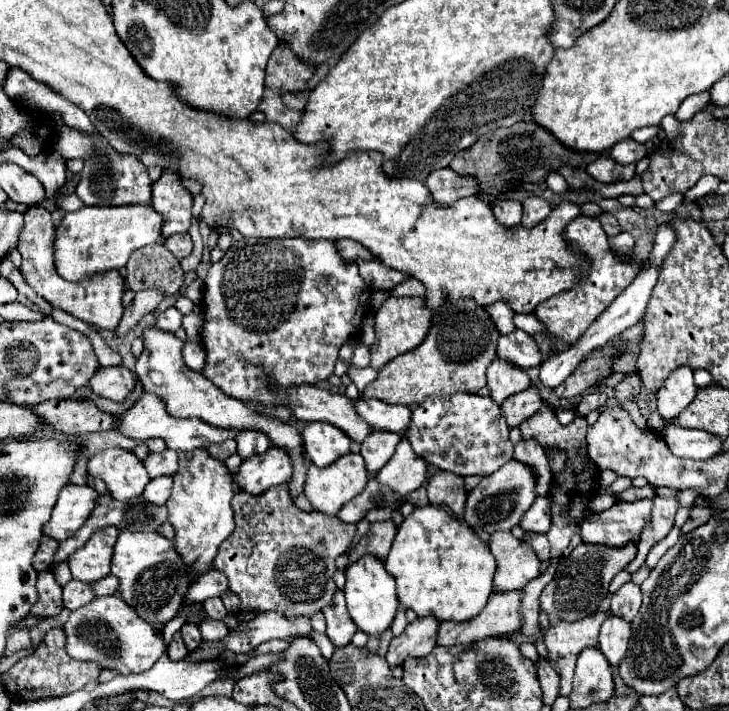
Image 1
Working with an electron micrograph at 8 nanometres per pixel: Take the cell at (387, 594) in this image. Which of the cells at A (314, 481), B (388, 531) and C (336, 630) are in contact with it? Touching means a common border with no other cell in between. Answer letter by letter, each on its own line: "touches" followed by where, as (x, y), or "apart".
A: apart
B: touches (367, 555)
C: touches (348, 610)

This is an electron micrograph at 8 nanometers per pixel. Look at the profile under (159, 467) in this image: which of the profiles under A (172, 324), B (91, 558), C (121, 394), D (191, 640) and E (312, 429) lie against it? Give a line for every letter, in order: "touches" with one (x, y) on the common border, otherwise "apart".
A: apart
B: apart
C: apart
D: apart
E: apart

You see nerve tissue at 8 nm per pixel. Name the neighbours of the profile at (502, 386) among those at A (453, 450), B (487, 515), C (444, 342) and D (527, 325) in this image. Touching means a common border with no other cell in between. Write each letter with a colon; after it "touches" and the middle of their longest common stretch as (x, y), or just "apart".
A: touches (493, 401)
B: apart
C: touches (487, 369)
D: apart

